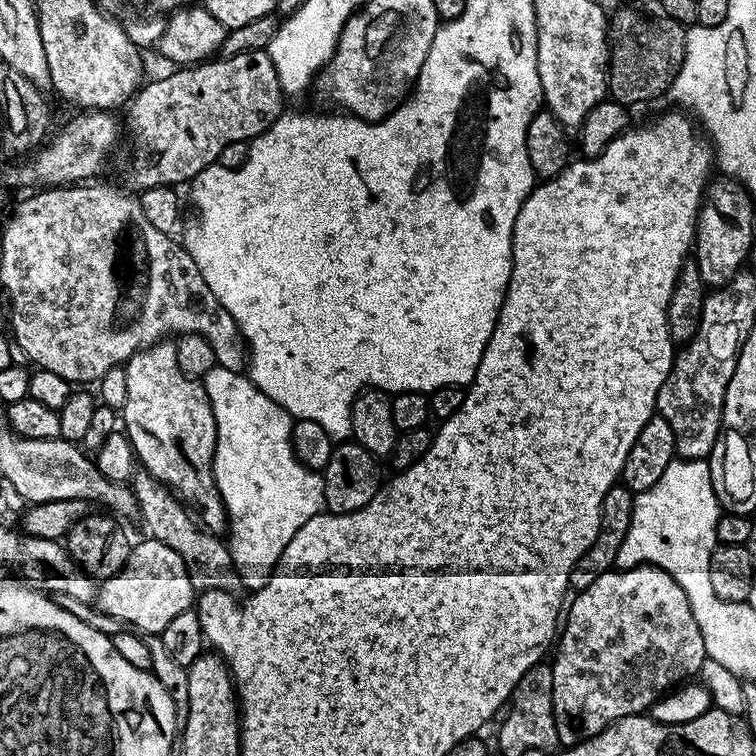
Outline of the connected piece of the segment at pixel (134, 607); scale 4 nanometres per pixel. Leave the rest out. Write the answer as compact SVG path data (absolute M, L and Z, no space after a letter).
M144 538L137 548L135 545L129 551L121 572L99 581L96 604L101 612L137 628L140 634L158 634L166 630L166 622L193 607L194 589L186 574L186 566L182 566L182 558L178 558L170 546Z

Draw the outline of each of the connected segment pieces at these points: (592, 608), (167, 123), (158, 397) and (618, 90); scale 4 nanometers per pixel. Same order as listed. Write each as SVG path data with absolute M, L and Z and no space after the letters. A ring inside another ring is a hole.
M639 564L637 568L613 570L602 574L602 578L597 578L591 586L586 586L584 592L577 592L571 597L566 608L566 615L562 620L562 631L559 633L558 643L555 645L550 663L554 674L554 710L556 711L558 738L561 745L571 746L581 744L582 741L588 740L592 736L597 736L601 730L615 720L647 713L661 696L673 691L677 686L691 681L695 677L692 675L703 664L706 664L706 657L702 642L702 630L698 630L698 622L694 622L694 610L690 610L690 598L686 598L686 590L682 590L682 586L678 586L676 579L670 574L666 574L666 570L655 568L652 564Z
M267 51L212 58L195 66L180 66L172 71L176 72L160 76L157 80L149 79L126 105L128 128L133 132L133 160L128 164L129 189L143 190L163 184L187 185L202 170L217 163L231 144L243 145L261 136L285 111L286 97L278 82L278 70L274 70L274 62L270 62Z
M165 338L149 348L135 352L123 365L126 374L126 402L122 409L124 415L123 431L136 451L139 465L148 471L155 480L172 489L197 520L209 532L223 533L228 527L228 512L220 497L220 491L214 478L214 454L216 453L216 419L208 391L199 379L187 376L178 366L176 345Z
M620 8L610 16L608 96L619 104L633 106L656 100L671 89L686 58L685 25L663 14L643 16L636 8Z

